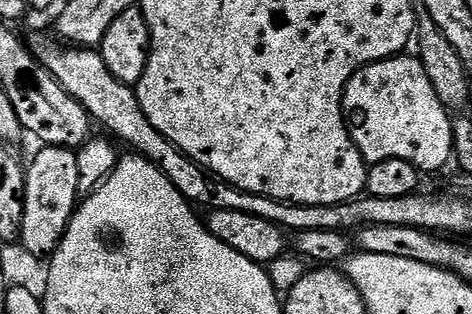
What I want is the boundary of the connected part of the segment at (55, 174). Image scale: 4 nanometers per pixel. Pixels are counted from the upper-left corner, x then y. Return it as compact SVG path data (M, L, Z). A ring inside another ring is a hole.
M71 147L39 148L41 151L27 164L26 213L22 217L20 243L34 255L51 257L58 249L72 215L78 206L78 161Z

